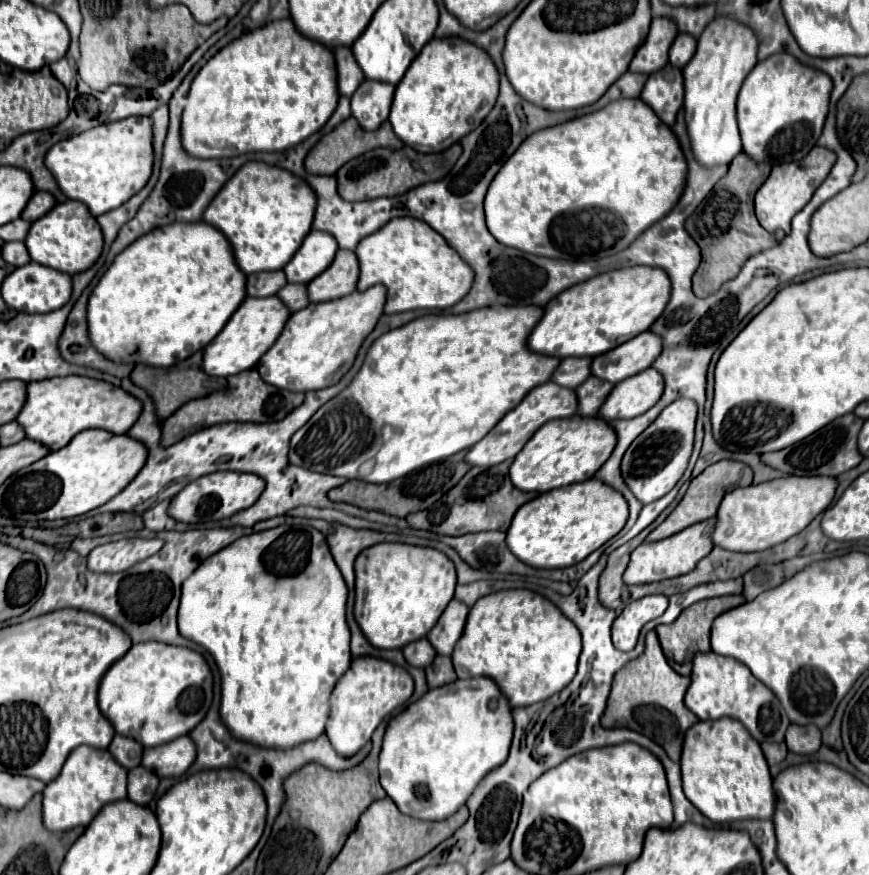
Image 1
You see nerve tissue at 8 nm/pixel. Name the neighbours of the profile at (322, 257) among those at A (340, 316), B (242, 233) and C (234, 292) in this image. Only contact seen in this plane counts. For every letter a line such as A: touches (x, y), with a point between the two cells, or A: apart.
A: apart
B: touches (297, 249)
C: apart

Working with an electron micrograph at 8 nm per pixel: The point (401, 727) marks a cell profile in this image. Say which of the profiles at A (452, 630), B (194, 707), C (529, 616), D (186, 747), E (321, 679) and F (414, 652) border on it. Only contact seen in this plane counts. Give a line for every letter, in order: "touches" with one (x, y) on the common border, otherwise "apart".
A: apart
B: apart
C: touches (495, 682)
D: apart
E: apart
F: apart

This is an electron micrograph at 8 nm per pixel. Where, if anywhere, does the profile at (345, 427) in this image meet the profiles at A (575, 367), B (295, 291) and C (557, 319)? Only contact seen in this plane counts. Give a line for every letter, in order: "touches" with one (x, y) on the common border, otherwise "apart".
A: touches (555, 369)
B: apart
C: touches (534, 350)

